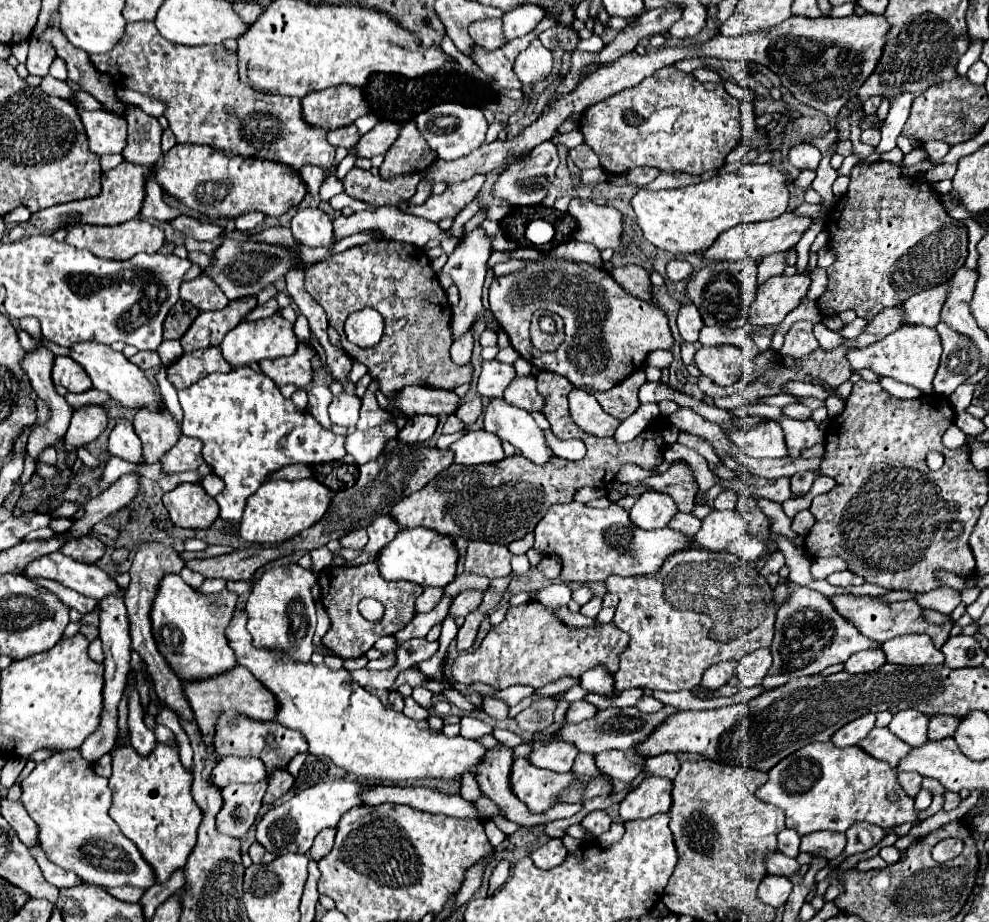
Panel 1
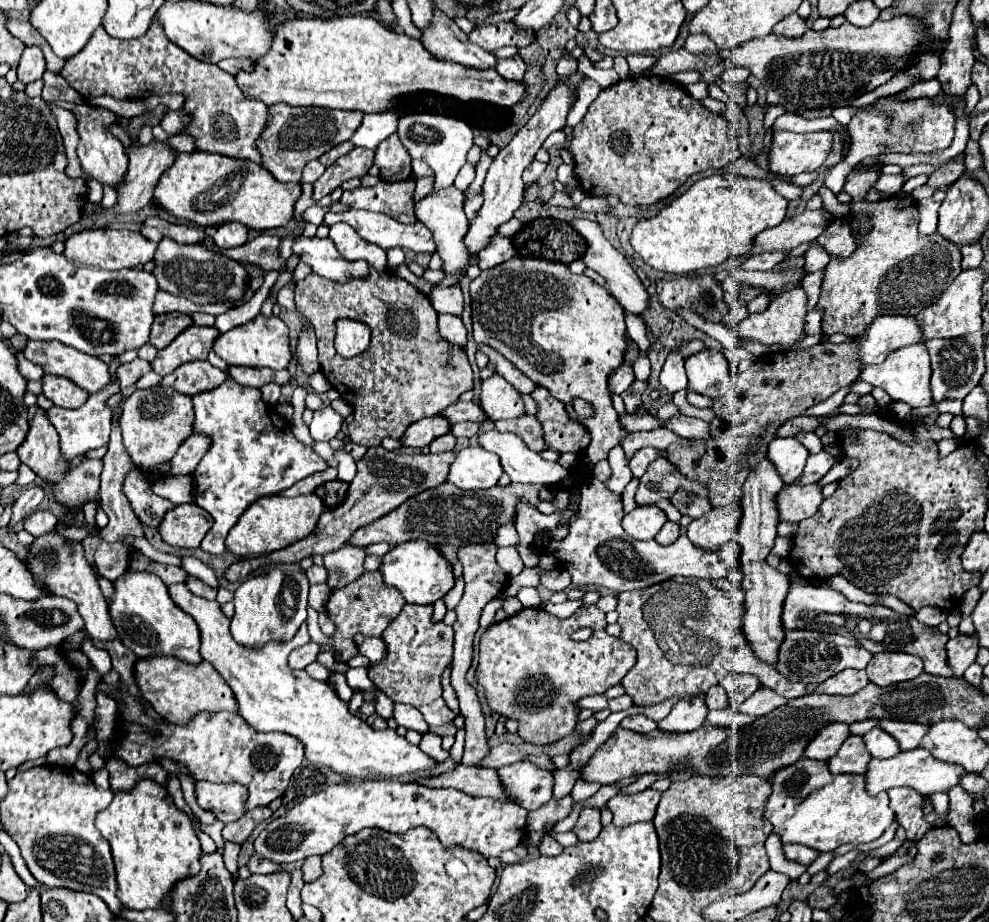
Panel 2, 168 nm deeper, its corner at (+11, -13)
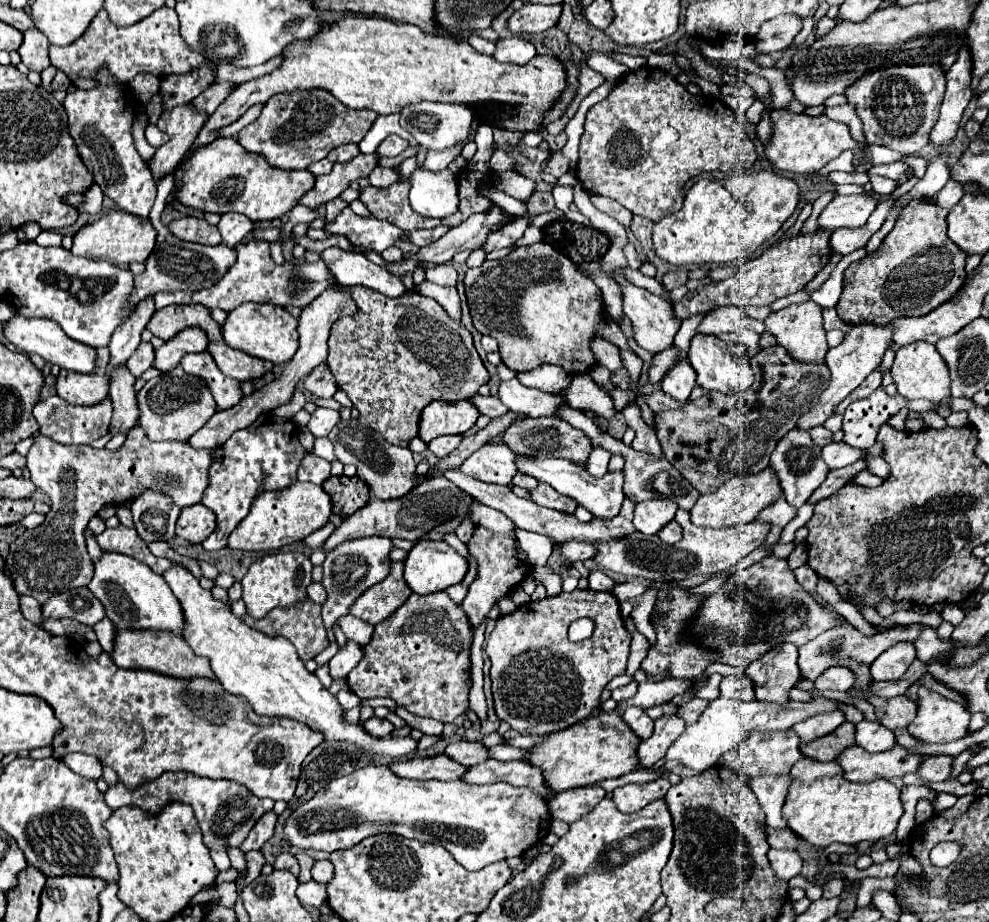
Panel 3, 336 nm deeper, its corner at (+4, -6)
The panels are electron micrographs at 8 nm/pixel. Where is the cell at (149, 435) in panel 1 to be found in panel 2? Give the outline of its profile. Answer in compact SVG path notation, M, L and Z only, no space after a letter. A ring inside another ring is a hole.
M155 385L149 389L137 389L131 397L125 399L119 423L123 429L123 445L133 463L147 469L169 461L177 453L179 445L191 435L193 421L195 413L189 395L183 395L173 387Z

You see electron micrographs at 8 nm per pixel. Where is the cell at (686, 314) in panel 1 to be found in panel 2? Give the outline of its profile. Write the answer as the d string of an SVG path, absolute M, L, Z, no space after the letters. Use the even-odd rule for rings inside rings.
M673 349L671 355L667 357L663 369L661 369L661 387L663 387L669 395L675 395L677 391L687 389L687 385L689 385L683 363L685 363L685 359L677 353L677 349Z

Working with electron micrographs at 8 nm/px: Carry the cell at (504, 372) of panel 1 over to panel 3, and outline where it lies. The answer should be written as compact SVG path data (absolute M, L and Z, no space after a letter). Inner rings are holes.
M518 378L500 382L498 398L502 400L502 404L508 406L508 410L524 416L532 416L532 418L554 416L554 410L564 402L556 394L548 394L548 392L520 384Z

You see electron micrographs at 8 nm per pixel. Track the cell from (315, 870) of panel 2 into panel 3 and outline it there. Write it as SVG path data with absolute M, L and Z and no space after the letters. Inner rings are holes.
M316 860L312 866L312 878L320 884L326 884L326 880L330 880L330 876L334 874L334 866L330 860Z

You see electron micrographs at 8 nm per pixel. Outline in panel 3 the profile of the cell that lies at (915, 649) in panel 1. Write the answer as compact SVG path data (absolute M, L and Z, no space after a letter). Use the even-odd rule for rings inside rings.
M898 642L872 662L870 674L874 680L898 680L906 674L914 660L916 660L914 644Z

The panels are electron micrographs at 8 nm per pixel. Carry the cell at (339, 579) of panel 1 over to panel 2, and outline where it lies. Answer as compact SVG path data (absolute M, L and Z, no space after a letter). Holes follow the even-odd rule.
M365 571L365 575L361 575L355 583L351 583L339 591L333 591L329 597L329 603L327 603L327 615L337 627L337 631L333 635L333 649L341 651L343 661L351 659L353 655L357 655L353 635L363 633L365 637L381 637L381 633L387 629L387 625L399 615L403 605L405 605L403 595L395 587L385 585L379 571L373 571L373 573Z

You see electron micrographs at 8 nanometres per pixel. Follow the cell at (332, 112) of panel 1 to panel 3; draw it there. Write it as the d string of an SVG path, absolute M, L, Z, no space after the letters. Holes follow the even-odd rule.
M310 90L310 92L292 92L282 96L272 96L262 114L248 124L238 134L238 142L254 154L260 154L268 160L270 166L280 170L306 170L312 162L322 160L328 152L340 144L360 142L376 120L376 112L371 110L350 110L344 104L338 104L330 92Z

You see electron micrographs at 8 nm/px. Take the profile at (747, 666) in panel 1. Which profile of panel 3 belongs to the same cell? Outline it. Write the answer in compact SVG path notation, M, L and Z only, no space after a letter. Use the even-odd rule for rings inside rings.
M726 676L720 682L720 696L750 702L754 700L754 682L748 676Z

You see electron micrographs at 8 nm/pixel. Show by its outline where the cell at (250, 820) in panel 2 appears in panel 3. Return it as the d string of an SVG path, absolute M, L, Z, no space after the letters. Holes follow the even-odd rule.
M270 810L266 812L266 816L262 816L262 820L258 820L258 824L254 824L254 828L248 832L246 840L240 844L242 852L248 850L260 850L262 844L274 834L274 824L276 824L276 812Z

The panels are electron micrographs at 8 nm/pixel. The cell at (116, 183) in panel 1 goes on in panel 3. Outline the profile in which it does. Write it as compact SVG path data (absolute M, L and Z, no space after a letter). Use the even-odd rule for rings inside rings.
M188 104L172 108L158 118L156 126L164 134L168 134L170 140L160 148L156 148L154 156L148 160L148 168L156 182L174 172L174 168L182 162L182 158L192 148L204 122L206 122L206 116L190 112Z

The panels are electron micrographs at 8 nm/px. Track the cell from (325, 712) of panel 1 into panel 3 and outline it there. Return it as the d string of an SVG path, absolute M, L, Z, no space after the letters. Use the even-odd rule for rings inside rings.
M178 566L170 568L164 572L164 580L172 588L174 596L180 600L186 616L188 626L184 628L182 638L198 656L210 658L212 670L222 682L224 690L246 698L256 714L304 722L314 732L322 732L324 742L356 744L356 748L366 754L402 758L416 752L418 742L412 736L400 738L390 734L384 738L376 738L368 734L362 724L346 722L344 708L340 706L338 698L320 684L316 674L304 668L304 662L298 658L290 640L286 640L284 636L268 636L246 626L242 618L230 612L226 602L218 602L216 598L212 598L210 590L204 590L190 574L190 570Z

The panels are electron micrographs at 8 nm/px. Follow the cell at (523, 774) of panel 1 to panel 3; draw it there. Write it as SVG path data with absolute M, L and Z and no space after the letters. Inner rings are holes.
M440 754L434 758L414 758L414 760L402 760L392 762L390 770L402 778L418 778L418 780L462 780L462 776L468 772L466 766L456 764L456 760L450 760L450 756Z

